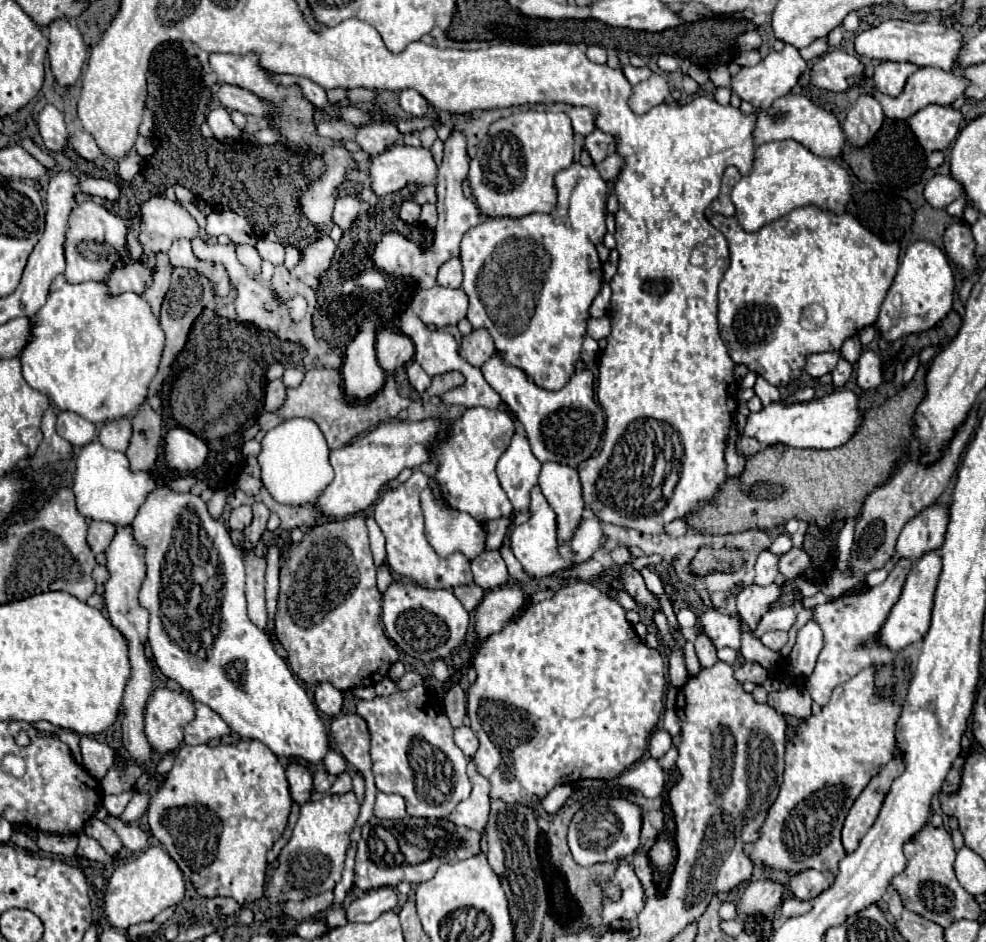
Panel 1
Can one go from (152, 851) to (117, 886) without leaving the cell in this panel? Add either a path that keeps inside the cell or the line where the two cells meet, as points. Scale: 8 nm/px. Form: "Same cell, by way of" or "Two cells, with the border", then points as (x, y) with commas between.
Same cell, by way of (141, 879)

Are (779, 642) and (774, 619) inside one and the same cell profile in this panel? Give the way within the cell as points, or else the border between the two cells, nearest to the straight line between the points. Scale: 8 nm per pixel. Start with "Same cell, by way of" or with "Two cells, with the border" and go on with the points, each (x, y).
Two cells, with the border (759, 639), (761, 636), (763, 636), (763, 634), (765, 634), (765, 632), (785, 631), (786, 633), (788, 633)

